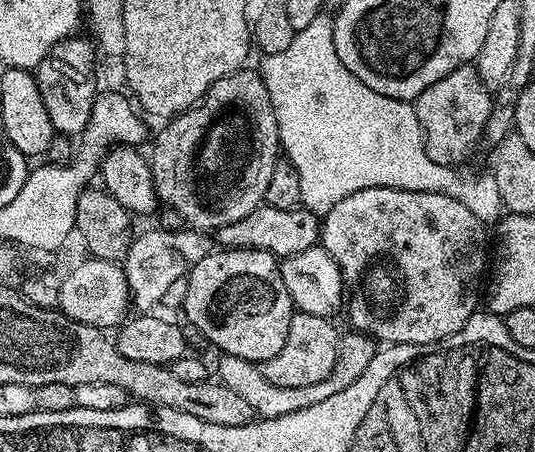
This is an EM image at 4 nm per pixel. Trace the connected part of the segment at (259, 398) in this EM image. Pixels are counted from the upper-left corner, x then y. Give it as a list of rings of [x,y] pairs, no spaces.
[[[353,329],[347,330],[338,341],[338,360],[334,372],[324,381],[316,381],[316,385],[272,385],[260,370],[259,364],[248,361],[244,357],[219,354],[217,382],[228,385],[240,397],[245,397],[248,405],[252,405],[255,416],[271,419],[282,417],[284,413],[296,413],[296,409],[306,409],[308,405],[316,405],[332,397],[332,393],[340,393],[340,389],[348,389],[364,369],[368,369],[368,361],[372,361],[376,350],[375,340]]]

